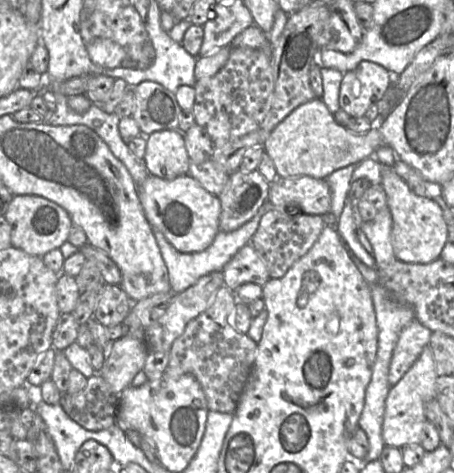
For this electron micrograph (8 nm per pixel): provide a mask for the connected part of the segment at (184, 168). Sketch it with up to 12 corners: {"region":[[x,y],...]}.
{"region":[[181,131],[147,136],[144,165],[174,180],[188,174]]}

